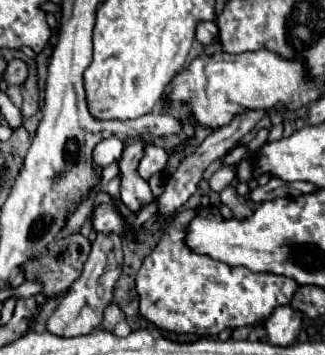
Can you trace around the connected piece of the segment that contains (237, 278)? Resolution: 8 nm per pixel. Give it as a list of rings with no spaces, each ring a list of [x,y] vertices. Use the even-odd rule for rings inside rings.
[[[194,210],[180,212],[166,228],[152,254],[144,258],[136,276],[140,314],[158,328],[172,328],[180,334],[194,332],[198,336],[216,336],[226,328],[262,328],[262,322],[274,308],[290,302],[298,284],[276,274],[254,274],[246,268],[222,266],[222,262],[186,250],[186,246],[182,246],[182,226],[190,222],[190,214],[194,214]]]

